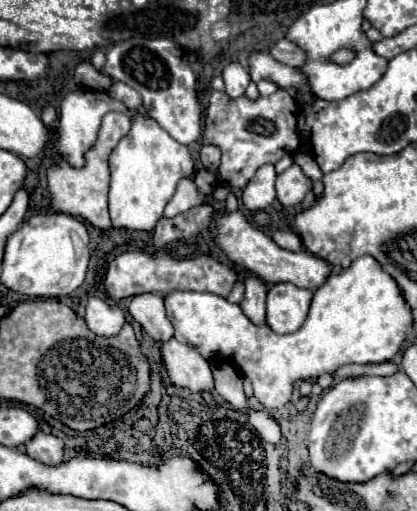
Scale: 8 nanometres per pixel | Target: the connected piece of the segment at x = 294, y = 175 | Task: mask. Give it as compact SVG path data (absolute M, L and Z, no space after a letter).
M297 164L277 176L277 200L283 206L299 204L311 190L311 180L301 172Z

